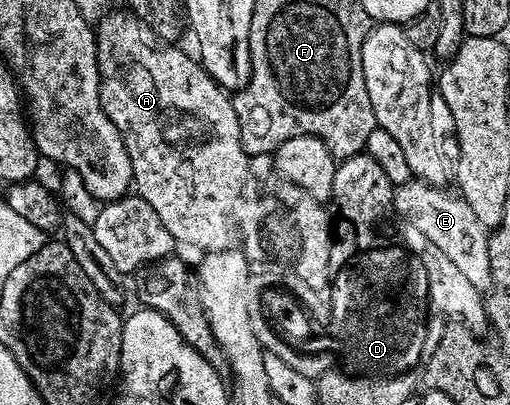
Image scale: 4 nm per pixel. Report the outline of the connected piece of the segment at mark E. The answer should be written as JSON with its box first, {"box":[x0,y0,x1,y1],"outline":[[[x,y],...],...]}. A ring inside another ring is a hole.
{"box":[392,180,492,292],"outline":[[[411,180],[395,187],[392,209],[400,213],[407,225],[418,228],[448,259],[470,279],[470,284],[481,292],[487,291],[492,284],[490,268],[490,250],[488,248],[489,231],[474,216],[470,204],[459,193],[452,194],[448,188],[432,186],[421,180]]]}

